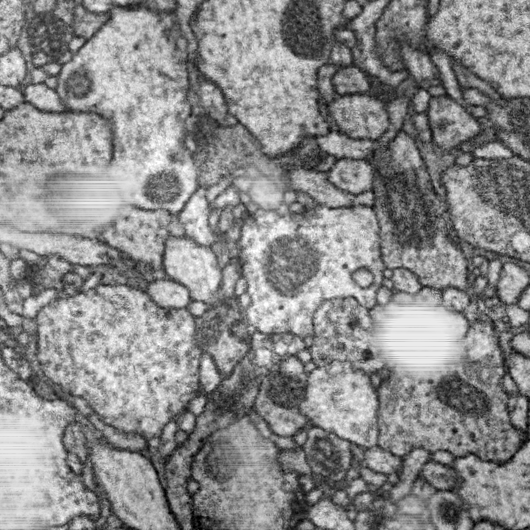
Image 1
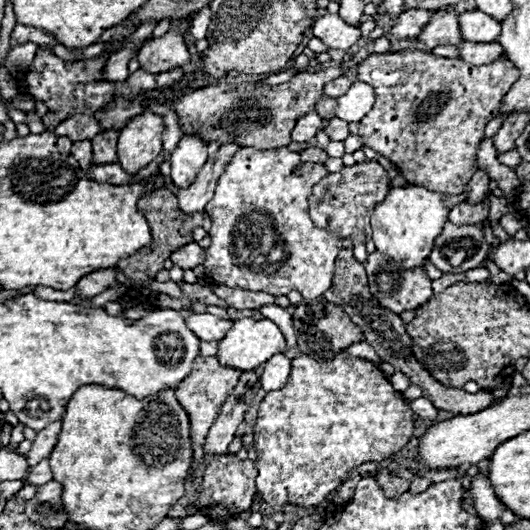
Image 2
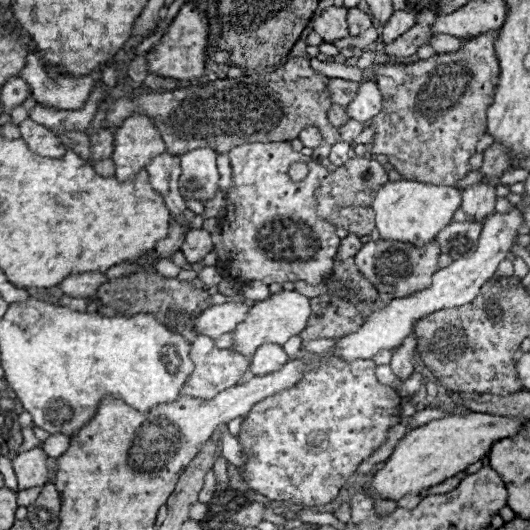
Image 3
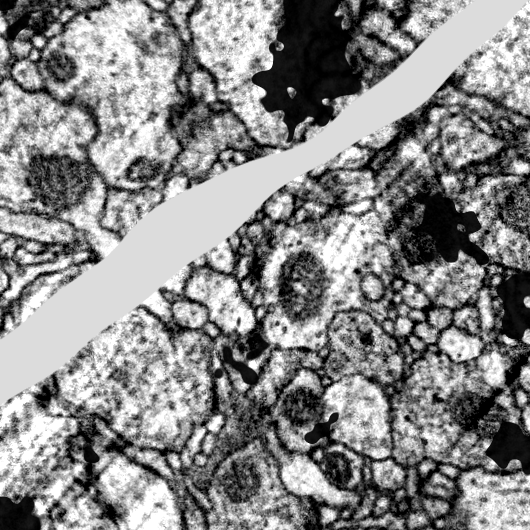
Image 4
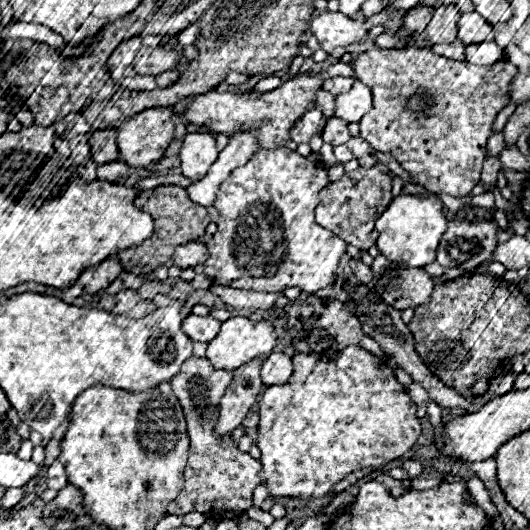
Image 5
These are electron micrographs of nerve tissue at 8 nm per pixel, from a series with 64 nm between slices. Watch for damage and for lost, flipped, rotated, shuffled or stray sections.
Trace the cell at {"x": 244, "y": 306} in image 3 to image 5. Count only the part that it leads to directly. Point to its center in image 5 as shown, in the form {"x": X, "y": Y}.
{"x": 199, "y": 329}

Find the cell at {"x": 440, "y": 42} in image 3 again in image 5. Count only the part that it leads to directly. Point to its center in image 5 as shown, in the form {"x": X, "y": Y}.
{"x": 482, "y": 54}

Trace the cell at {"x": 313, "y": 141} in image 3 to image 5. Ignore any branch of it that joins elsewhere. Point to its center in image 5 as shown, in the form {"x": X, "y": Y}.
{"x": 308, "y": 126}

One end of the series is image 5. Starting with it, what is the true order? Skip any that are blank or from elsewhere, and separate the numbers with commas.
5, 2, 1, 4, 3

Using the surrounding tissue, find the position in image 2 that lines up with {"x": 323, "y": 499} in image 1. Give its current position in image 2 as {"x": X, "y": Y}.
{"x": 500, "y": 261}

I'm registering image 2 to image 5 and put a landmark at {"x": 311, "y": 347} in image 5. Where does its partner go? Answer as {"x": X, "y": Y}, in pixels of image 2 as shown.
{"x": 310, "y": 353}

